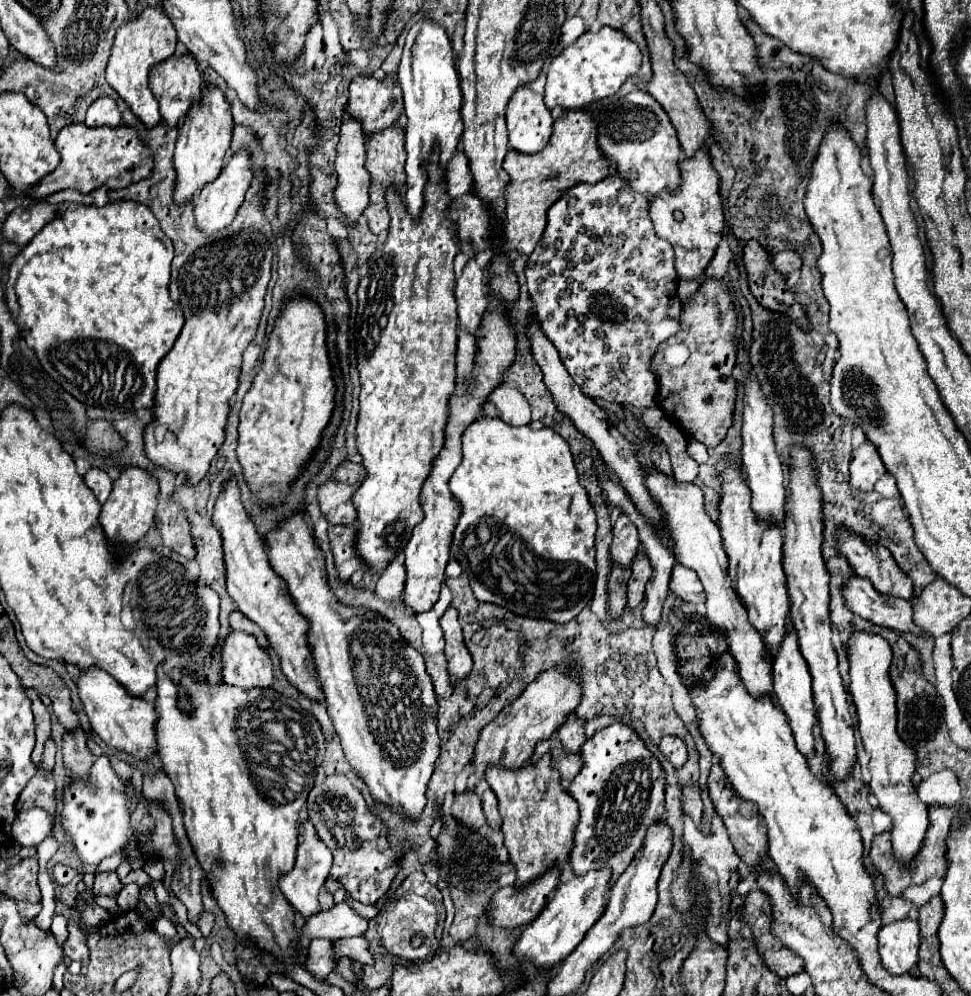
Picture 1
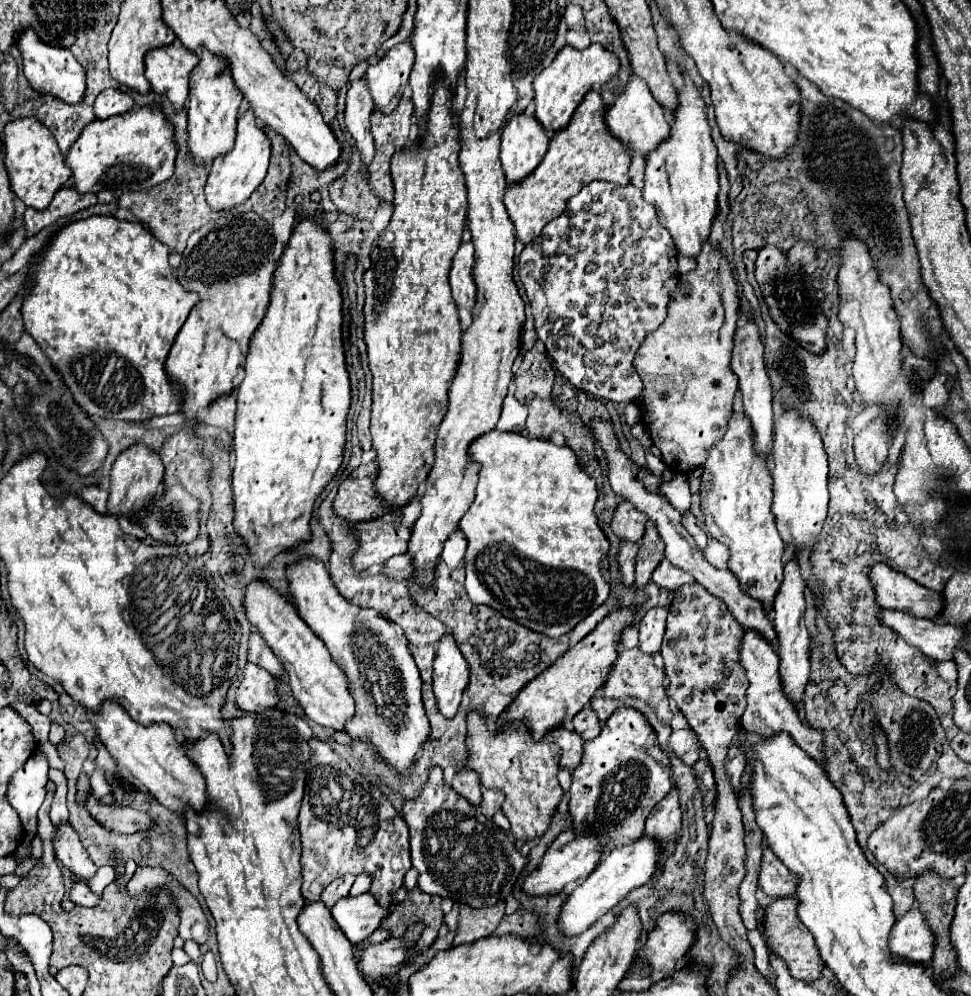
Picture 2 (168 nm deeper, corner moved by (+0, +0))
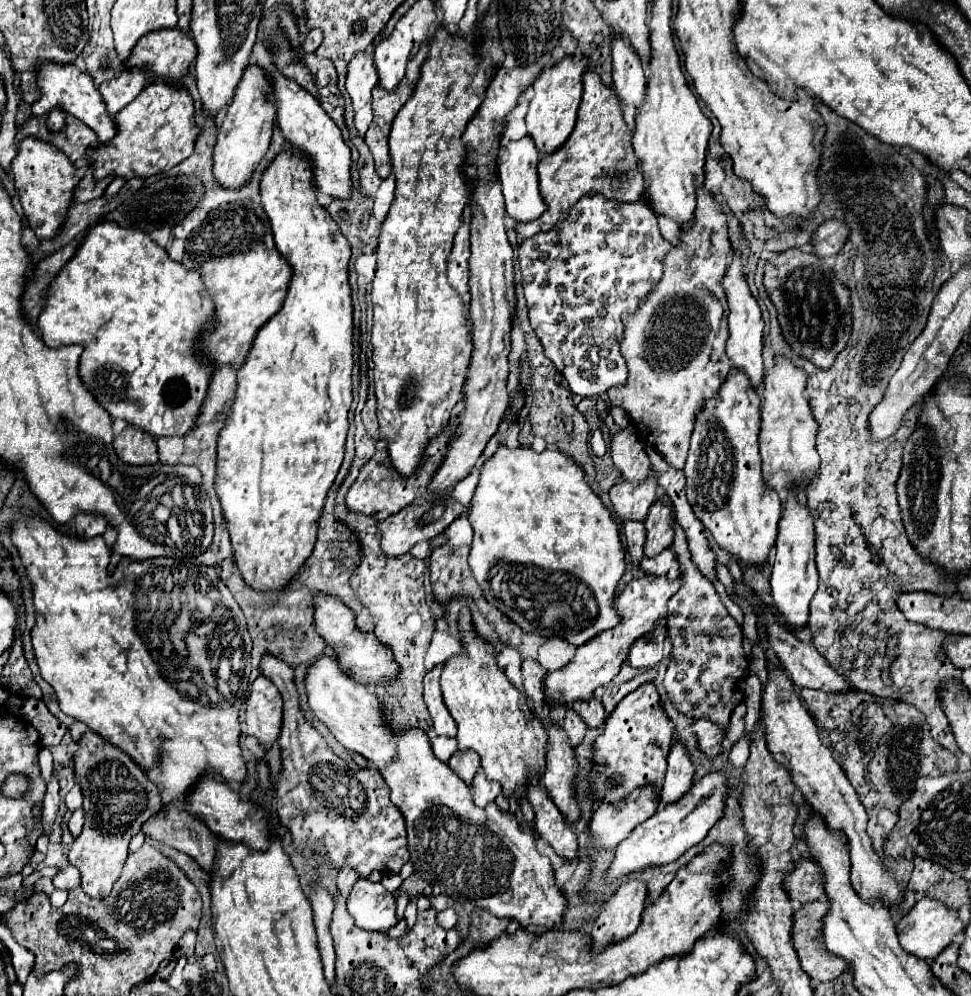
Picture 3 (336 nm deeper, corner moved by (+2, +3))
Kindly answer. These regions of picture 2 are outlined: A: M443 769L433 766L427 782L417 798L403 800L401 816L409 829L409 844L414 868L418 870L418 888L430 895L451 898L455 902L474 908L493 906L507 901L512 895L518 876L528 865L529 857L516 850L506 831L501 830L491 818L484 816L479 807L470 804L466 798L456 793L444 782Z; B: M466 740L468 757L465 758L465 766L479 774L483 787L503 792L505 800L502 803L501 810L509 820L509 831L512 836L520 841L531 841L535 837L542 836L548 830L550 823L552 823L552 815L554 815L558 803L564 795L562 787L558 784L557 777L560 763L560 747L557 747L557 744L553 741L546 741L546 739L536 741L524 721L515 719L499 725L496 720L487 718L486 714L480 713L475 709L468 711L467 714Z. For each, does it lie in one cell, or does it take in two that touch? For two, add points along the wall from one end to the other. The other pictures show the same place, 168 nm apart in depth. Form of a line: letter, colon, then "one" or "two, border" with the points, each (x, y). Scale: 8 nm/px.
A: one
B: one

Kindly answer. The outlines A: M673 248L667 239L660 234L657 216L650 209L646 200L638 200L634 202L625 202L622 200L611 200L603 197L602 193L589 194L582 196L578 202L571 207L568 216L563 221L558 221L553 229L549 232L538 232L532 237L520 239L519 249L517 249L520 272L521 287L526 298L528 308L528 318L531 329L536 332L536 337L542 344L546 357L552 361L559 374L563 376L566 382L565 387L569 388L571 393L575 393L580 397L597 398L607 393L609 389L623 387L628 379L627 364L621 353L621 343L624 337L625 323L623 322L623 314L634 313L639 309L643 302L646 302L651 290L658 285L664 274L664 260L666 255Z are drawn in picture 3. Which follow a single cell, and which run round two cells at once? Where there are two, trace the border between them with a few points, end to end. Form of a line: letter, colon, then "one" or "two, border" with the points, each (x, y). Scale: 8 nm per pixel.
A: one

